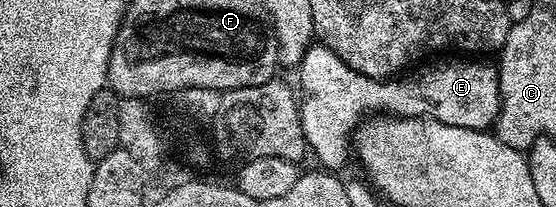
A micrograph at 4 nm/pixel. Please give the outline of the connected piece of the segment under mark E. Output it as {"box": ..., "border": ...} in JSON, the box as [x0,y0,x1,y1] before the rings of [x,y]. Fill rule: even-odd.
{"box":[297,45,501,169],"border":[[[312,45],[310,48],[308,48],[307,52],[305,53],[305,57],[299,62],[298,68],[297,68],[297,74],[299,74],[299,87],[298,90],[301,92],[301,98],[299,99],[299,120],[301,121],[301,129],[303,130],[303,135],[307,139],[307,146],[309,148],[310,154],[313,156],[316,155],[317,158],[319,158],[319,163],[321,166],[320,168],[323,169],[339,169],[335,167],[339,167],[342,165],[343,162],[347,159],[347,150],[350,152],[353,147],[353,136],[359,126],[360,123],[364,122],[368,117],[374,116],[376,113],[386,113],[389,115],[400,115],[401,118],[405,117],[423,117],[424,119],[436,119],[437,121],[441,121],[445,125],[457,125],[461,129],[477,129],[478,131],[485,131],[488,130],[494,124],[496,117],[499,115],[499,109],[501,106],[501,100],[499,97],[499,68],[496,66],[494,62],[491,63],[483,63],[487,61],[480,61],[478,58],[475,57],[455,57],[452,58],[455,59],[452,61],[452,63],[431,63],[428,65],[428,67],[420,66],[418,69],[420,71],[412,70],[410,73],[404,73],[394,79],[374,79],[373,77],[365,77],[361,73],[357,73],[357,69],[349,69],[349,65],[345,65],[345,61],[341,61],[341,57],[337,57],[337,53],[333,53],[333,49],[329,49],[328,47],[322,46],[322,45]]]}

